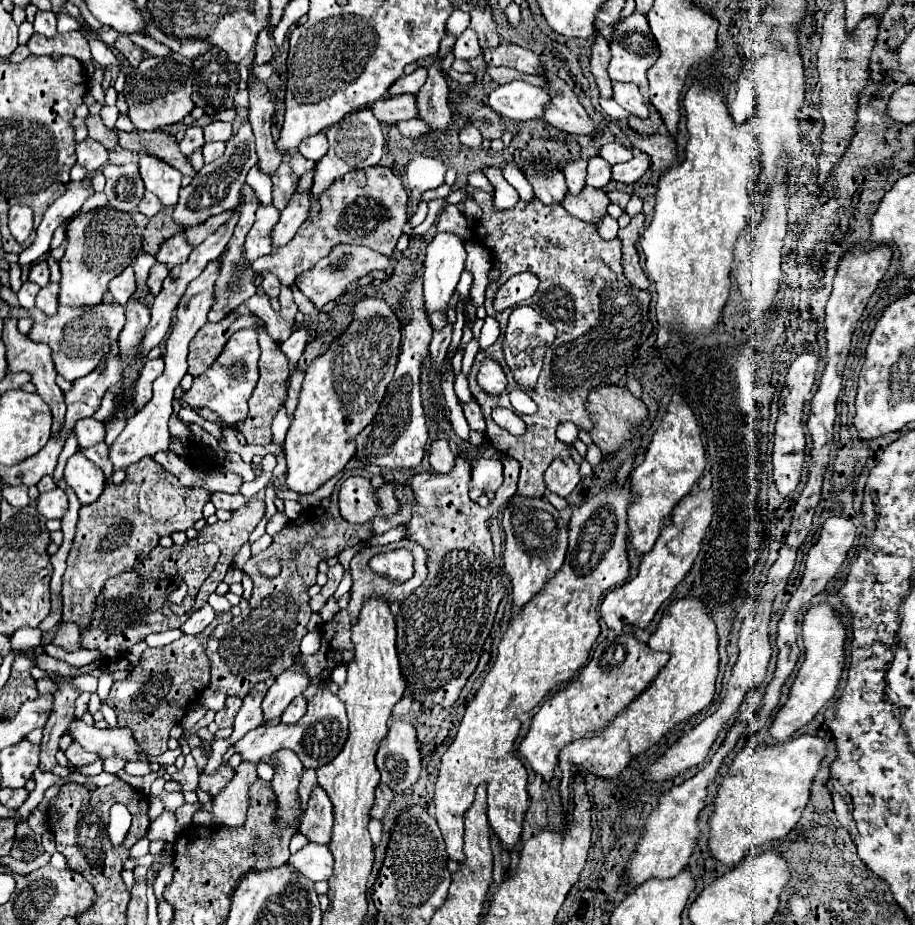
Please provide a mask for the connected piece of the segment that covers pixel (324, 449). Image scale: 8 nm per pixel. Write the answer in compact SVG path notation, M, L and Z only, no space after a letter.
M378 296L358 300L354 306L352 322L348 324L344 334L340 334L330 344L330 348L306 368L306 378L300 392L298 408L294 412L294 418L284 442L284 454L288 462L286 486L290 490L300 494L310 494L316 488L320 488L326 480L330 480L332 476L344 470L344 466L356 452L354 436L374 420L380 408L380 402L384 400L386 386L392 380L392 374L396 370L396 362L400 356L400 344L402 344L402 322L394 314L390 304L386 304L386 300Z

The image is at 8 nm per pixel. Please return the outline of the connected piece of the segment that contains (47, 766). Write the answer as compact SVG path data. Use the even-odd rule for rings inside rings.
M58 684L60 692L54 696L54 710L50 714L50 720L44 726L44 738L42 738L42 752L40 752L40 770L52 772L56 762L56 752L60 738L68 730L70 722L74 722L74 700L80 692L76 692L70 684Z

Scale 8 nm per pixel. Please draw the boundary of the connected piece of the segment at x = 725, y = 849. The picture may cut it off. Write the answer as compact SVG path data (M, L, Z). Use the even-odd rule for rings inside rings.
M810 734L774 746L753 749L746 744L733 759L714 800L708 840L712 856L724 864L740 864L746 850L784 838L808 804L810 784L824 758L826 742Z

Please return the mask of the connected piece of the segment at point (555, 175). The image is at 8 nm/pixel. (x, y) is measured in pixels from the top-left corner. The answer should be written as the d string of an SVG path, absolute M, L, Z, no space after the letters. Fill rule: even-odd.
M524 164L524 174L528 178L528 182L534 188L534 194L538 200L542 200L544 204L552 206L552 204L562 204L566 194L568 194L568 186L564 182L564 174L562 172L536 172L534 174L534 166L532 164Z

